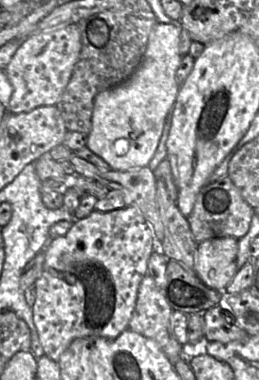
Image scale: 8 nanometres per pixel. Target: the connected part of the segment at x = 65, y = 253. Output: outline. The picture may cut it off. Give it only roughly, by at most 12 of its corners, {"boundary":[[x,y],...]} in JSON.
{"boundary":[[133,206],[43,250],[33,322],[58,363],[129,328],[154,243]]}

